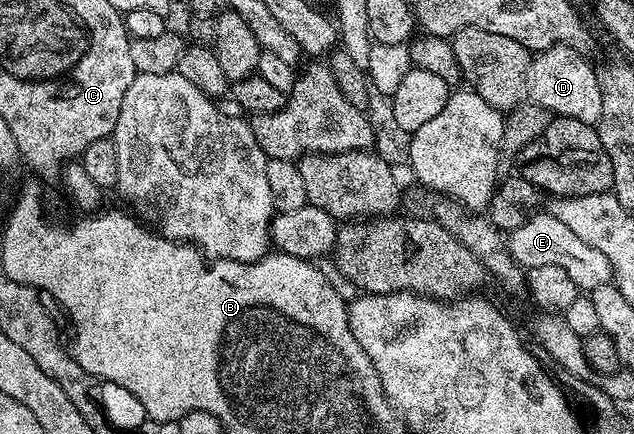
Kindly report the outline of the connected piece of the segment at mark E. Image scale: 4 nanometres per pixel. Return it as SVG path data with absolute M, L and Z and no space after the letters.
M548 211L535 212L523 225L509 230L508 248L511 259L522 266L523 270L528 271L532 267L560 267L580 291L593 291L615 280L612 263L608 263L608 259L604 259L596 247L588 247L580 235L574 234Z

